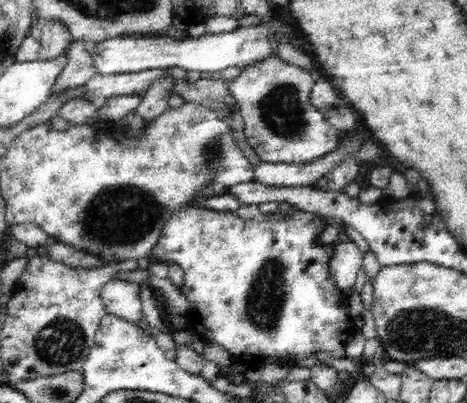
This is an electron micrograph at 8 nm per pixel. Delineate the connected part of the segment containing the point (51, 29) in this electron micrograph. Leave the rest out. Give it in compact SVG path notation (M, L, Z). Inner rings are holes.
M37 19L36 24L40 33L40 55L38 58L51 60L66 53L72 41L68 26L60 21Z

